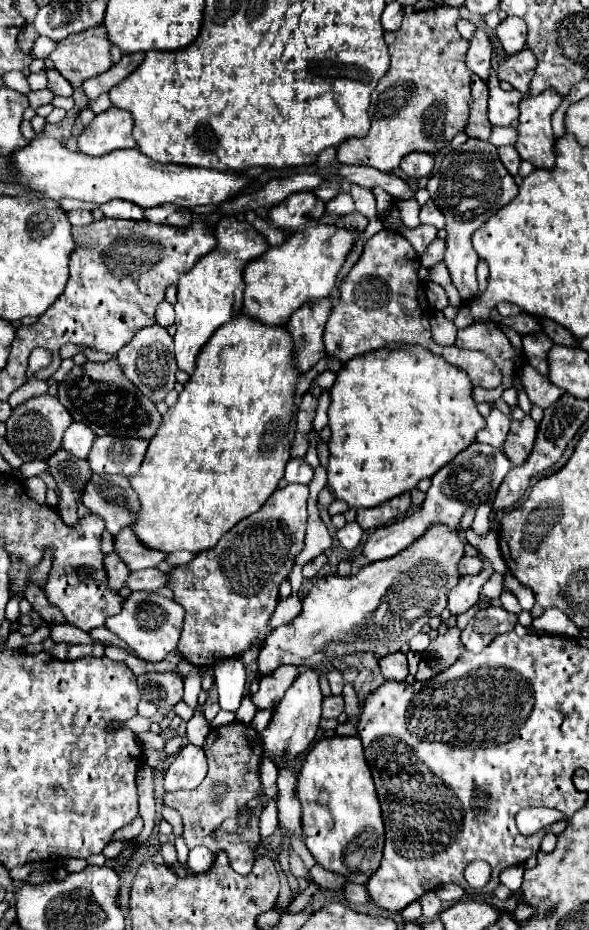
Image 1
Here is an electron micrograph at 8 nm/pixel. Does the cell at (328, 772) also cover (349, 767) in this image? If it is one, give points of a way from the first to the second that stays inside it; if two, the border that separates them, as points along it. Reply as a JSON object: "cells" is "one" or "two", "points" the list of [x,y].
{"cells":"one","points":[[337,768]]}

